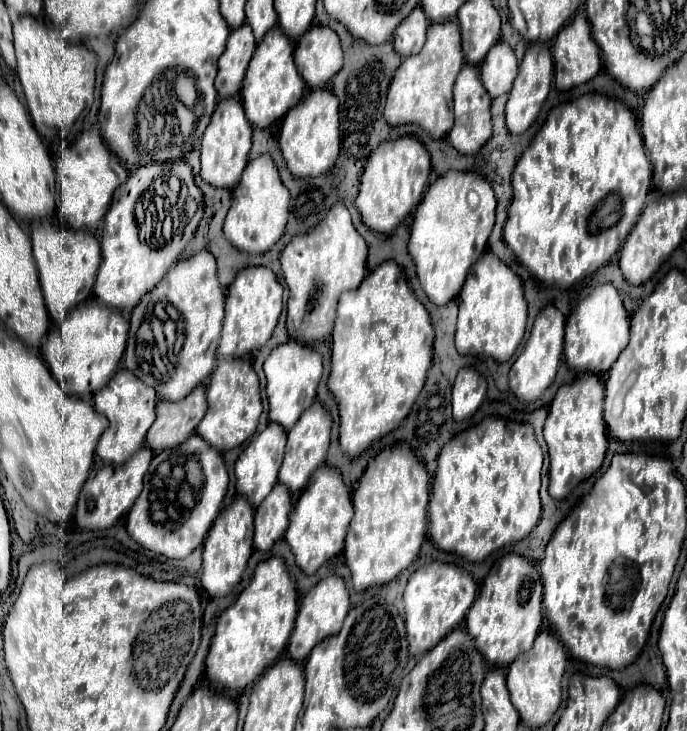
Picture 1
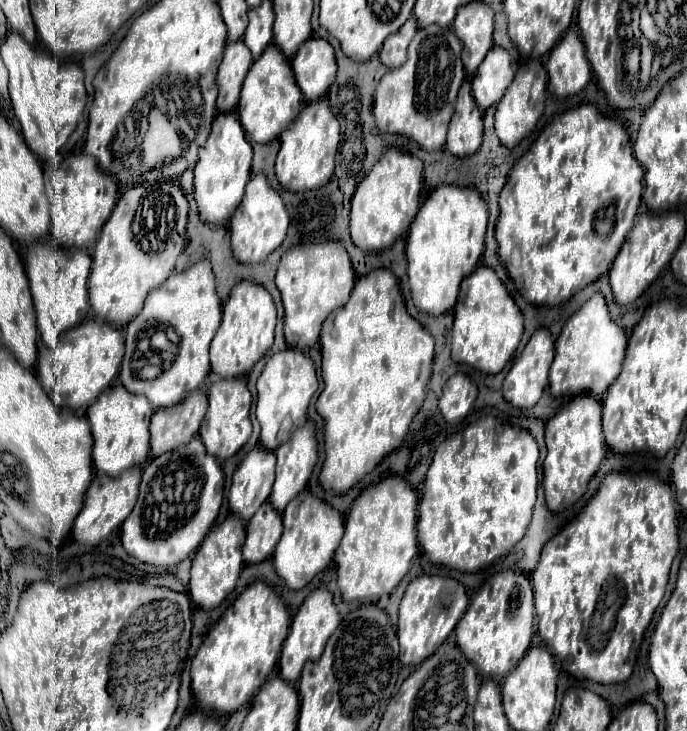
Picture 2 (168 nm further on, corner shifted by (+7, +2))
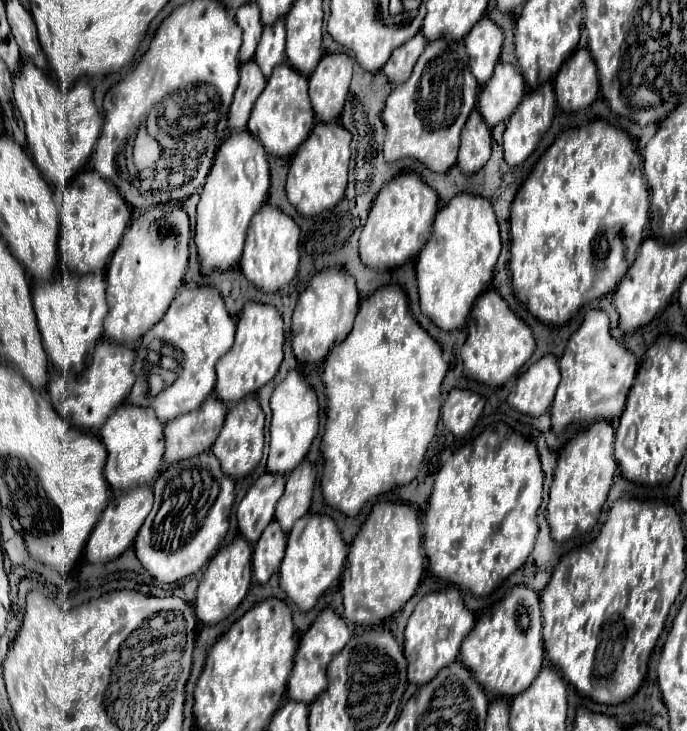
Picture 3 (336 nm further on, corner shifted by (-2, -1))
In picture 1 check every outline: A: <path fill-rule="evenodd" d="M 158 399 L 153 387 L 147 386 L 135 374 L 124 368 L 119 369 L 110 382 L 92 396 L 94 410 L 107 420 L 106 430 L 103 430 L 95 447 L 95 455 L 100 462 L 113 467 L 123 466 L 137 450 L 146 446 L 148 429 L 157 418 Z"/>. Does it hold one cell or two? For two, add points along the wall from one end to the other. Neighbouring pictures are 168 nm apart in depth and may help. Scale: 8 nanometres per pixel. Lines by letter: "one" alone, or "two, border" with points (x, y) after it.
A: one

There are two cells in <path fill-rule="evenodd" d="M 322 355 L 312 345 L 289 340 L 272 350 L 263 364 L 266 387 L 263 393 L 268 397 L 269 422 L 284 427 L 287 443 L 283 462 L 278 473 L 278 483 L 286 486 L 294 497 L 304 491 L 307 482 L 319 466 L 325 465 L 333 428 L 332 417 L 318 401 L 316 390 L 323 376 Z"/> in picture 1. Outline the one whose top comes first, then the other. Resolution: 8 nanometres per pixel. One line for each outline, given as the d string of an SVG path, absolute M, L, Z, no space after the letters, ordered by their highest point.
M292 339L272 350L263 364L263 372L266 374L266 387L263 393L268 397L270 404L269 422L283 426L286 433L295 426L295 422L298 422L303 412L306 412L317 398L316 390L323 376L322 362L322 355L316 347Z
M315 399L312 406L303 412L295 426L287 432L287 443L283 462L278 473L278 483L286 486L294 497L304 491L307 482L314 475L314 471L319 466L325 465L328 447L331 440L331 430L333 421L322 403Z

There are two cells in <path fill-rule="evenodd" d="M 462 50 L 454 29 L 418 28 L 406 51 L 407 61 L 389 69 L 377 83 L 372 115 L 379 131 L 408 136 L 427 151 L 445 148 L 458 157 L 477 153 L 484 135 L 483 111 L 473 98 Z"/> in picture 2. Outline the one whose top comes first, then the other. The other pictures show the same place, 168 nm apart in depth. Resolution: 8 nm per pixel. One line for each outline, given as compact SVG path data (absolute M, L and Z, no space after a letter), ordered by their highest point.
M418 28L408 46L407 61L391 68L377 83L372 115L380 132L402 134L427 151L444 148L449 121L461 83L467 73L462 61L462 42L452 28Z
M470 78L461 83L449 121L444 148L454 156L464 157L477 153L484 133L483 111L472 95Z

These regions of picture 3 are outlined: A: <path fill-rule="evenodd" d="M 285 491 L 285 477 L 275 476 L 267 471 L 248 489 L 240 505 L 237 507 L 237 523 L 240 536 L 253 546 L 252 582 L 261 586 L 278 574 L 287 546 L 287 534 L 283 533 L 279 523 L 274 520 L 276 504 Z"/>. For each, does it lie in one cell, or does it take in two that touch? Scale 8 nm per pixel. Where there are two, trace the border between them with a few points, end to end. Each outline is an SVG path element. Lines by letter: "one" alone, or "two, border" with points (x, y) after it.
A: two, border (273, 520), (263, 529), (257, 541), (252, 545)

